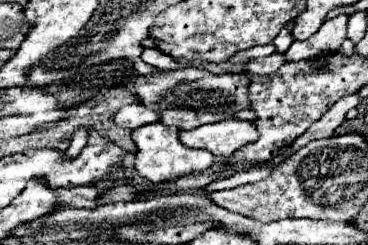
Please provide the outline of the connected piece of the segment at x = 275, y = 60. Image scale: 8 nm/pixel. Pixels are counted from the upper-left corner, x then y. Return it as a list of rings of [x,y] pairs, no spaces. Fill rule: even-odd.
[[[271,53],[267,57],[259,57],[259,59],[251,59],[247,63],[247,73],[251,75],[267,75],[267,73],[275,73],[281,65],[285,63],[285,57],[281,53]]]

